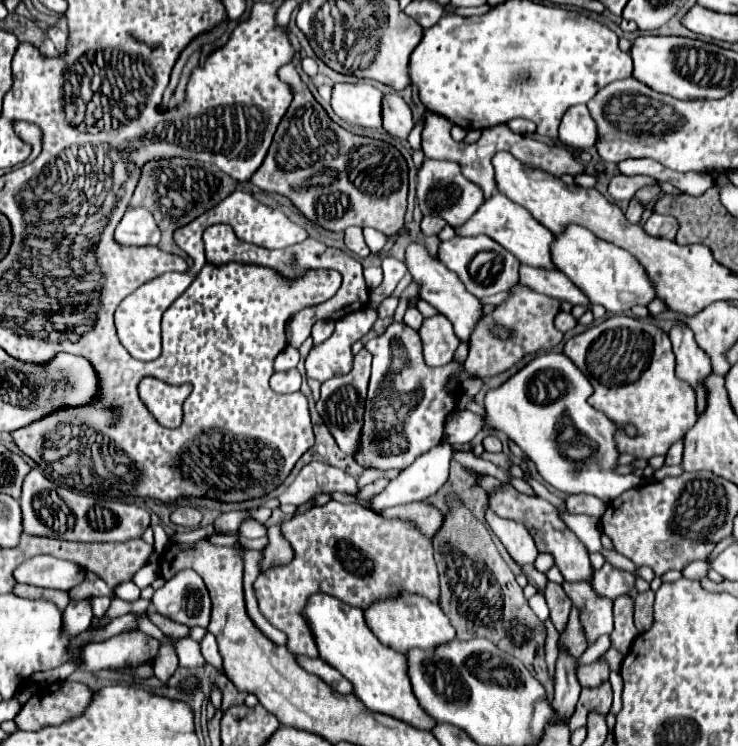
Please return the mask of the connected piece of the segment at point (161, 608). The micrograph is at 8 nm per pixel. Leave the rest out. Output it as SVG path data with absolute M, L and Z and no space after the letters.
M182 570L172 576L152 596L156 612L186 624L206 628L210 622L210 596L204 580L194 570Z

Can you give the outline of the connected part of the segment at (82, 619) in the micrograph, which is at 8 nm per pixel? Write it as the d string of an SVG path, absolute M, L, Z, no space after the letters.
M70 600L68 608L64 610L64 626L66 634L80 634L88 630L92 624L92 606L90 600Z

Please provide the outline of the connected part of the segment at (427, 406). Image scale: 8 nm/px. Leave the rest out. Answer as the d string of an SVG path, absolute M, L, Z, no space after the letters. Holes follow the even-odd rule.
M390 324L382 336L368 340L366 348L374 360L366 398L364 428L354 460L362 468L370 470L402 470L442 442L446 418L456 408L456 396L446 390L446 382L460 366L456 362L450 362L442 368L426 366L418 332L410 330L406 324ZM376 436L382 440L376 442Z

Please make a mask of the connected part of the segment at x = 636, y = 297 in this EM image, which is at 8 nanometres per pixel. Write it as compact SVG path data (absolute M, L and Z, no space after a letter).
M570 224L560 234L556 234L550 246L550 254L552 264L580 288L580 292L592 306L600 304L608 312L620 314L630 310L634 304L646 306L652 298L656 298L652 282L646 278L646 272L642 272L642 266L632 254L622 248L610 246L610 242L606 240L598 240L590 230L582 226Z

